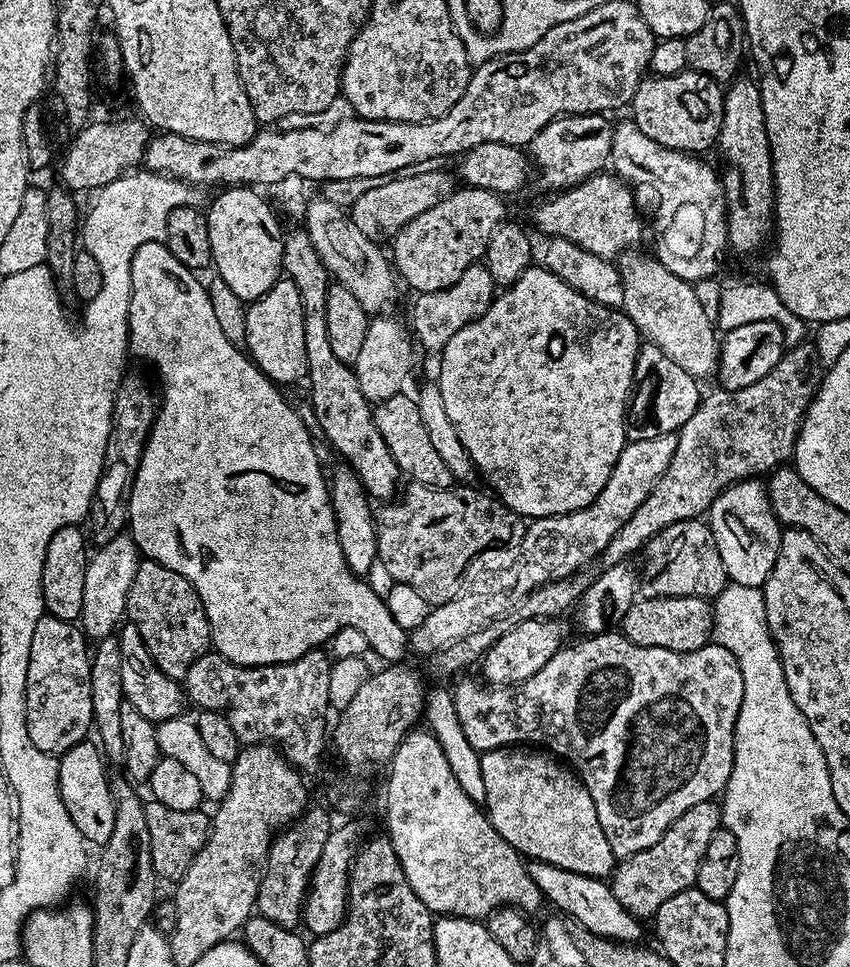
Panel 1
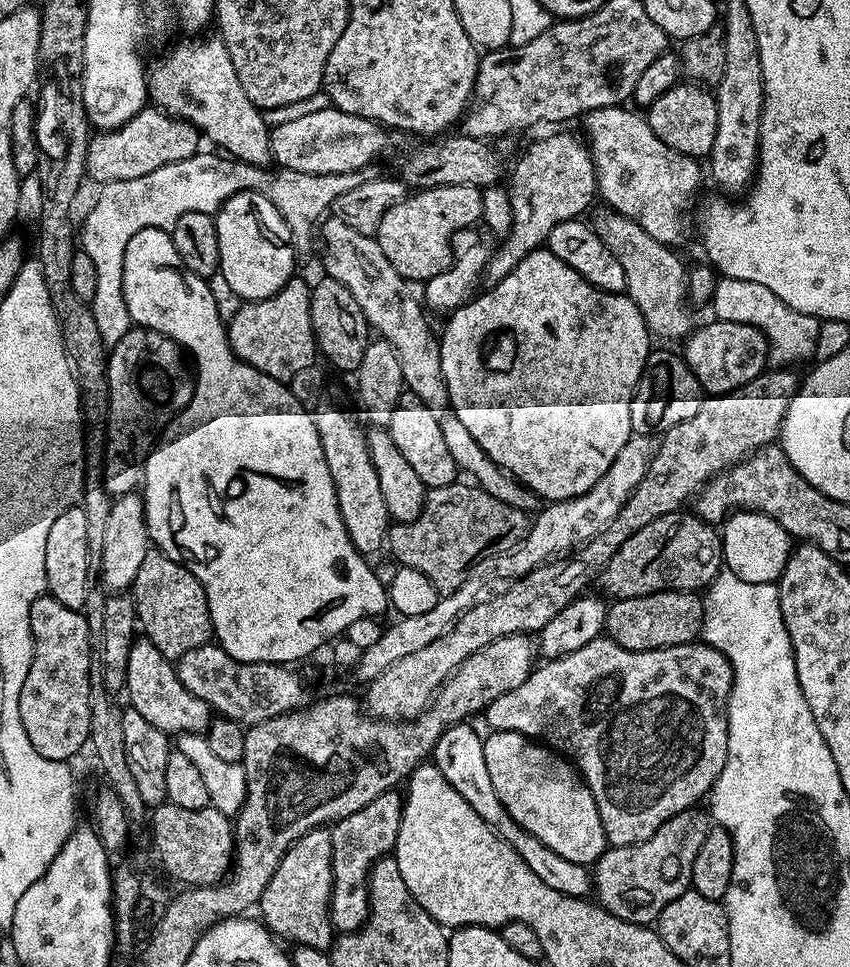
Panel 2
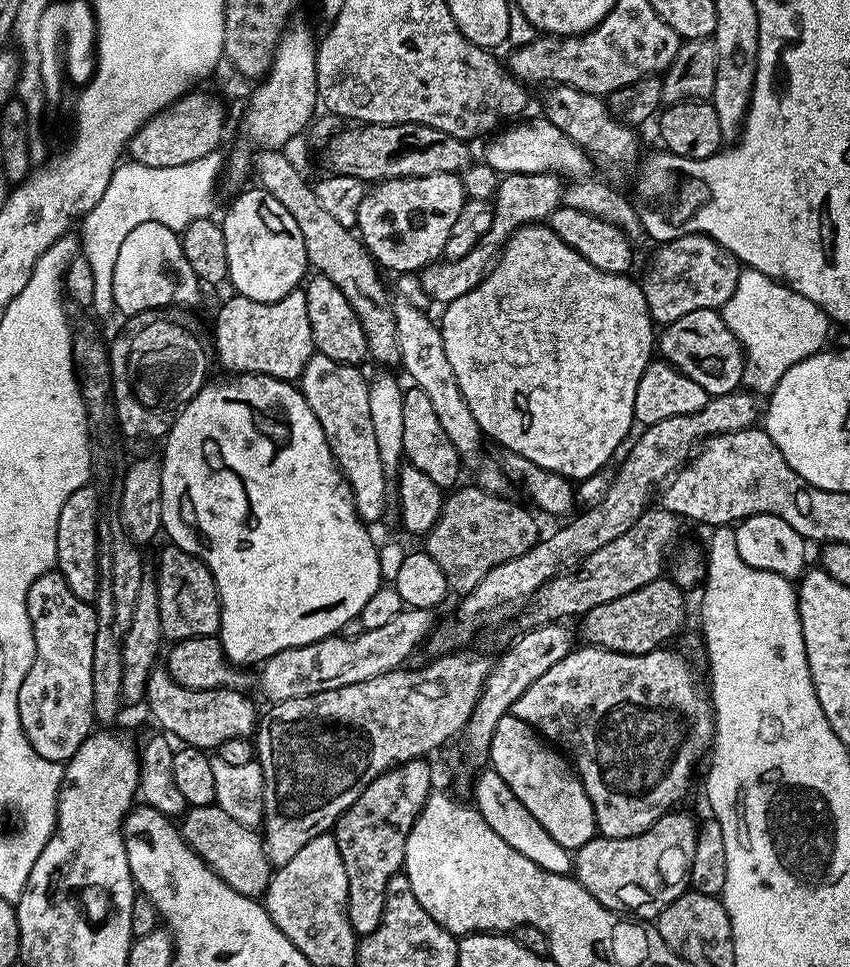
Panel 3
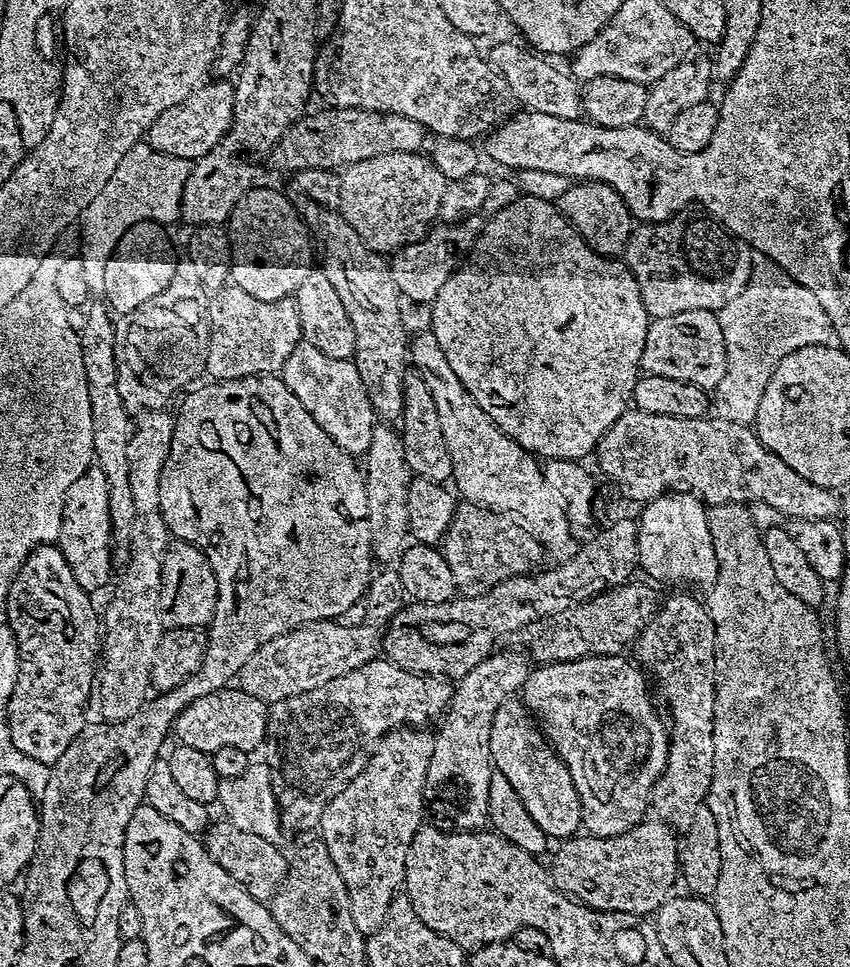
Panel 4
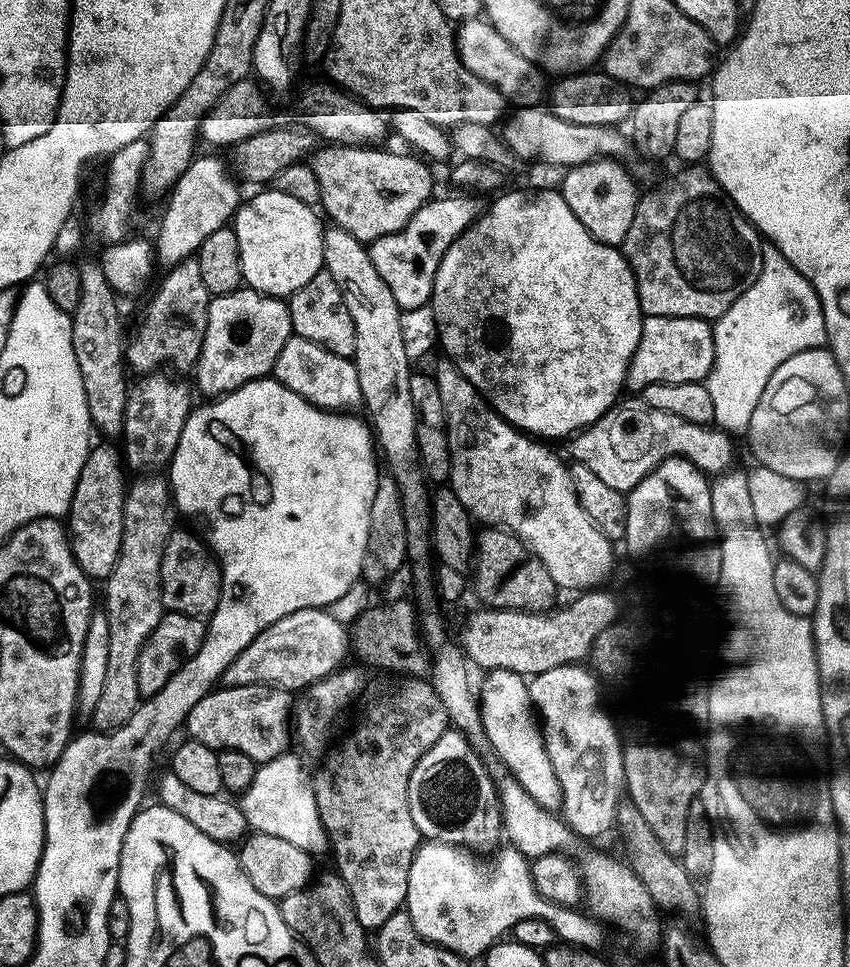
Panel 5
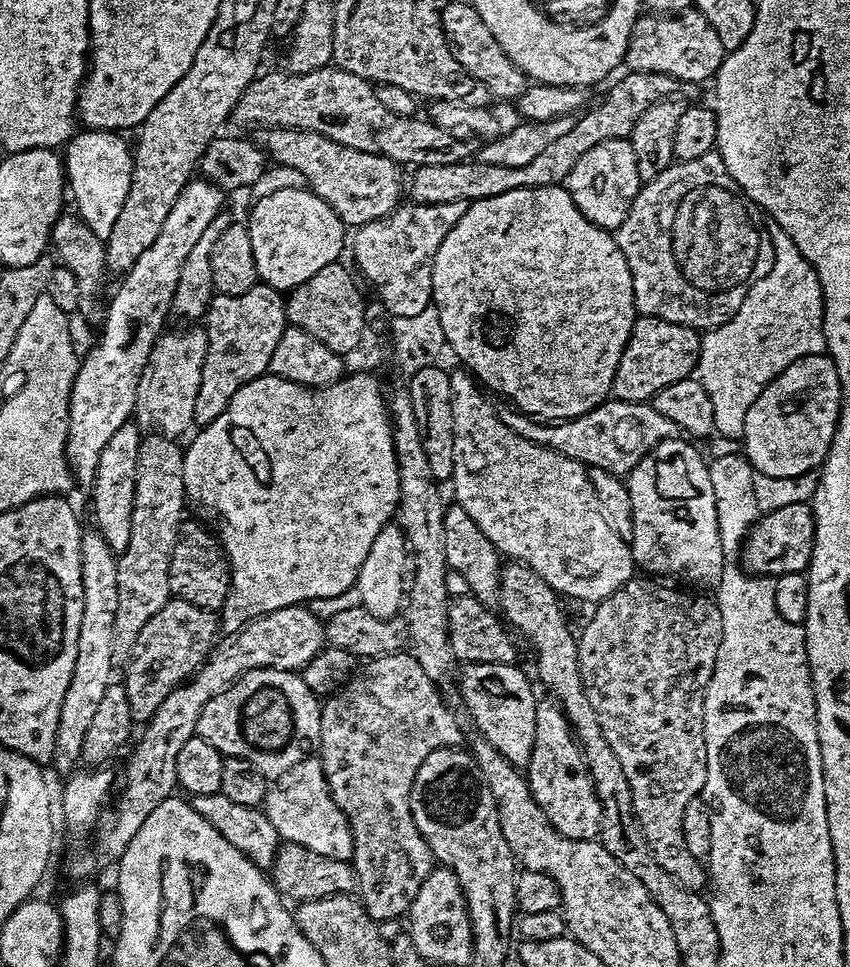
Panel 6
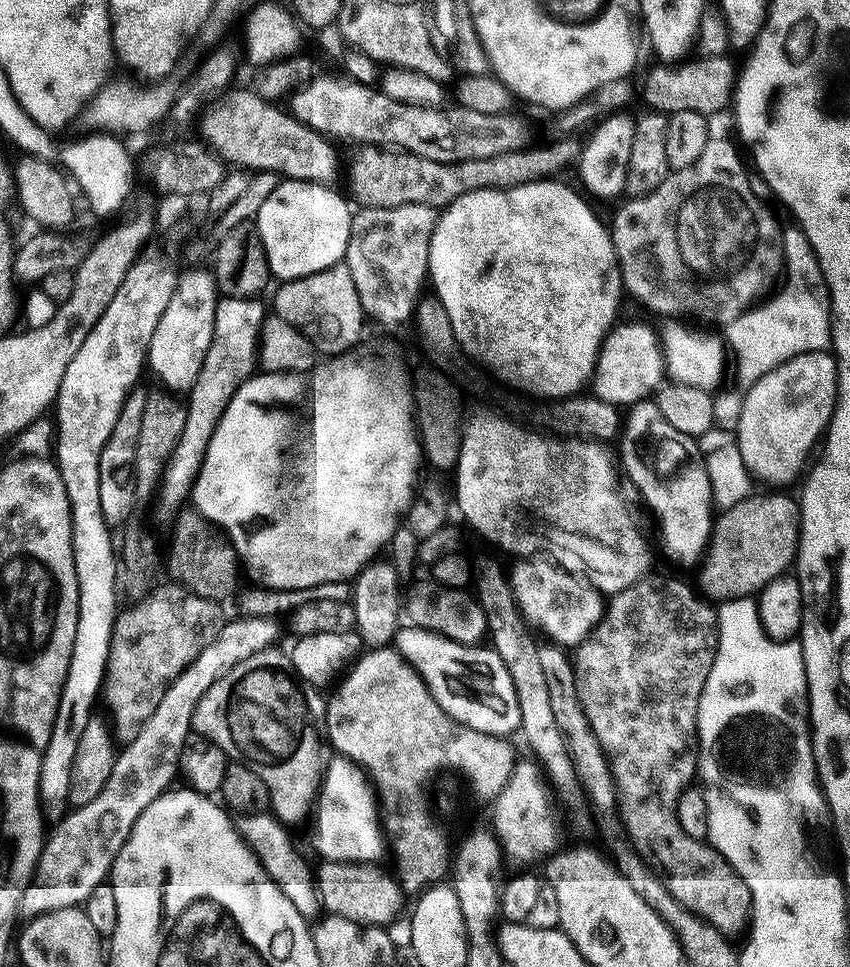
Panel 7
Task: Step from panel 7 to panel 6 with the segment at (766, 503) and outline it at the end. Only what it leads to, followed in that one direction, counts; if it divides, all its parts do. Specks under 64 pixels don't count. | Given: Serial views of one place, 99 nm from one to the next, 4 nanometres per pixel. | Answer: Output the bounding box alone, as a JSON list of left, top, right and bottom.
[739,503,815,578]

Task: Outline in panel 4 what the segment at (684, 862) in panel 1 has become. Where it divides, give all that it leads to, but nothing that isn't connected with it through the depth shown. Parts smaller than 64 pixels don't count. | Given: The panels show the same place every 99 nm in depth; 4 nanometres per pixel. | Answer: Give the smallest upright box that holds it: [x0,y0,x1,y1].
[550,818,680,918]

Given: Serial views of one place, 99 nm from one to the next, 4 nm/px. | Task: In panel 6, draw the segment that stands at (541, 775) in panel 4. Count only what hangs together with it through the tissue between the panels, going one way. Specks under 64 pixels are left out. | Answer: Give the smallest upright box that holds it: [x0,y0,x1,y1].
[460,664,538,765]

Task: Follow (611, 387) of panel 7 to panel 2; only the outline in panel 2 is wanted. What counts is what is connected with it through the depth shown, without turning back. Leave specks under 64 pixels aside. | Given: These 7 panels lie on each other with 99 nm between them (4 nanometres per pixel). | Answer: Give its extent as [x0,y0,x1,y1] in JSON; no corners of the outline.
[682,319,768,394]

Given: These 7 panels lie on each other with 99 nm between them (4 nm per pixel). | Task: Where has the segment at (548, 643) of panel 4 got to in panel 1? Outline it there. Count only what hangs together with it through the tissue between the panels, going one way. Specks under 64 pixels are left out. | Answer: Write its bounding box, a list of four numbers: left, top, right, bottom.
[622,596,712,652]

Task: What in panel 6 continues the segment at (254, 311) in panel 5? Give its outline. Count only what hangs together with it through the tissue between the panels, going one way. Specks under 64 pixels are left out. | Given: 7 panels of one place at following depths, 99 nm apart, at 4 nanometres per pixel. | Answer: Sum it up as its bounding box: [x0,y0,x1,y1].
[194,282,286,426]

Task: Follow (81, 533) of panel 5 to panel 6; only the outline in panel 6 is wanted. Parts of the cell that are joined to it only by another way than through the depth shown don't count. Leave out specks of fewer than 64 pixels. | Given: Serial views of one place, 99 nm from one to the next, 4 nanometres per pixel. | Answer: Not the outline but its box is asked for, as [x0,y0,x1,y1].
[90,422,142,554]

